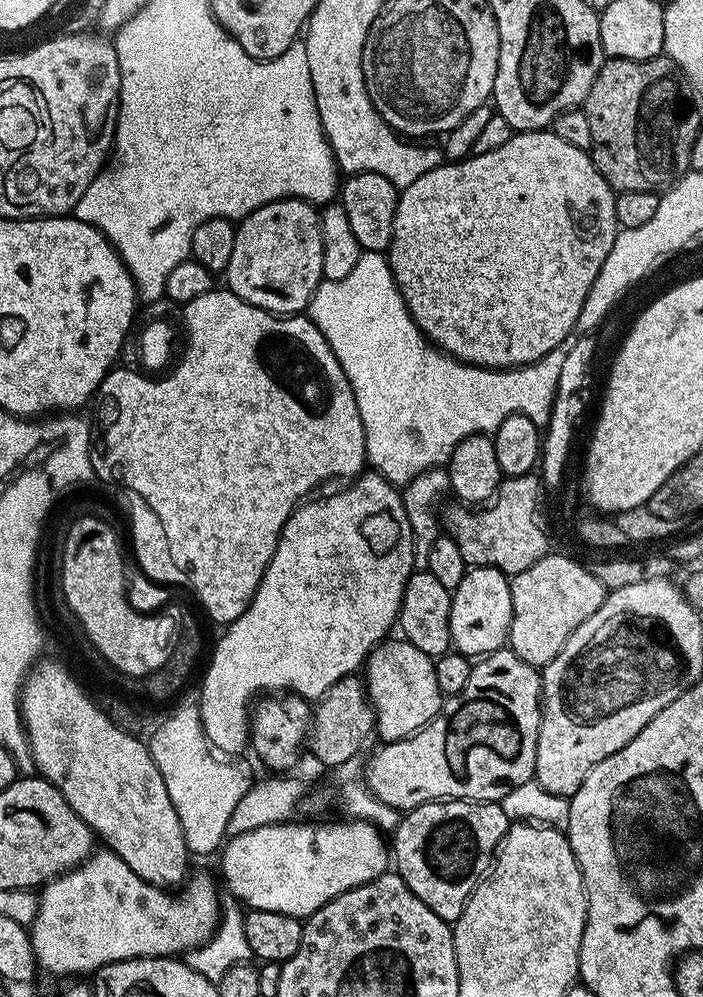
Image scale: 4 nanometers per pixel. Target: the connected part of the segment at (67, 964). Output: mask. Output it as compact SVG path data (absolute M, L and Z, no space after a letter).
M107 850L93 851L77 868L49 880L39 889L36 917L30 925L32 952L37 965L52 976L80 978L83 972L95 974L102 966L119 960L137 960L140 956L176 958L202 947L216 933L221 918L222 896L216 893L216 884L206 873L195 872L173 894L138 878L138 874L134 874L134 870L130 870L118 854Z

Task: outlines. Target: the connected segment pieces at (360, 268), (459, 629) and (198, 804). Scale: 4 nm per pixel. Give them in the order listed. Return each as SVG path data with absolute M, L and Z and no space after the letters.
M361 251L358 266L354 266L346 278L321 280L306 312L314 326L318 326L322 338L326 338L330 350L334 350L334 358L338 358L338 366L342 366L354 390L366 438L367 463L392 484L403 486L423 471L447 465L458 442L468 436L494 433L511 415L524 413L539 426L547 425L552 419L552 405L556 403L556 393L565 379L562 362L566 362L567 343L550 350L550 354L534 364L507 370L461 364L420 333L398 290L385 253Z
M469 567L462 582L451 589L450 634L452 648L469 658L483 658L505 647L512 625L510 580L497 568Z
M195 703L174 709L153 730L152 737L147 737L146 743L148 753L162 774L162 782L166 782L170 802L174 802L174 810L182 822L189 851L195 855L197 852L200 856L208 856L212 851L215 853L225 843L226 822L230 822L234 806L242 802L249 790L250 779L247 774L227 764L224 761L227 759L214 755L214 749L204 733L199 707Z

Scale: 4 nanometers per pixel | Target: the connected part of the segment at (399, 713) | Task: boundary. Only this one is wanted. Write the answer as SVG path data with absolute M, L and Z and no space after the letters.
M385 639L373 648L363 669L368 679L366 699L372 704L374 728L378 736L380 732L384 742L404 740L421 728L427 728L442 707L438 678L434 678L436 666L433 657L422 654L418 646L406 639L392 639Z

